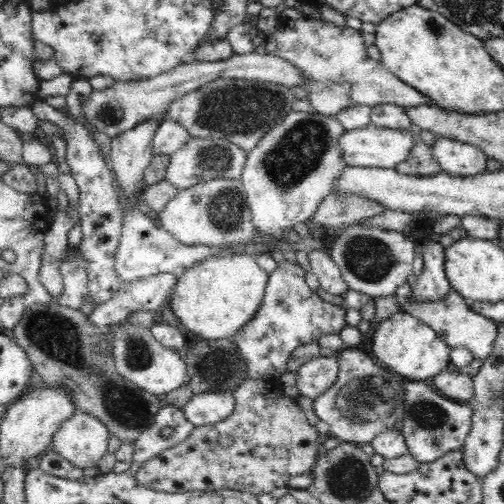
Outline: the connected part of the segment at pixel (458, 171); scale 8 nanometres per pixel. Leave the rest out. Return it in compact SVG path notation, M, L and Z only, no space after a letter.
M436 136L432 144L432 154L436 162L440 162L444 174L466 178L486 172L486 164L490 160L478 146L470 146L446 136Z

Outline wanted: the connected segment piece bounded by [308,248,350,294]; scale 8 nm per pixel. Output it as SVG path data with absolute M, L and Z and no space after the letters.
M312 250L308 254L308 268L312 274L318 276L320 284L322 284L322 290L324 292L330 292L330 294L346 294L346 290L350 288L346 284L346 280L342 278L342 270L340 266L330 258L330 252L328 250Z

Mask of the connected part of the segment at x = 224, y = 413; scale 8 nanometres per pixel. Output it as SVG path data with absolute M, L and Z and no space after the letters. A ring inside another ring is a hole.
M230 392L198 394L186 404L184 410L186 410L186 418L196 428L198 426L214 426L234 414L236 394L230 394Z

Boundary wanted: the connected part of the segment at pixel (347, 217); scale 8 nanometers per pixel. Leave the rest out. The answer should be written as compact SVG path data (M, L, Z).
M328 194L316 210L318 212L312 218L314 222L318 222L326 228L340 230L348 224L356 224L358 220L364 220L368 216L376 216L376 214L384 212L384 206L380 202L372 202L372 200L358 198L358 196L346 198L346 196Z

